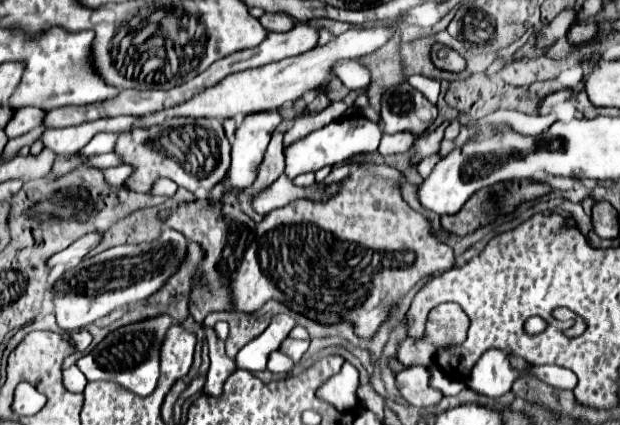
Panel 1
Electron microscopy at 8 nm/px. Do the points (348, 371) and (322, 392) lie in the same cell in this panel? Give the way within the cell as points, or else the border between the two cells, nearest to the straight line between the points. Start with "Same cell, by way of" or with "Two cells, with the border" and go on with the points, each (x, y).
Same cell, by way of (338, 383)

